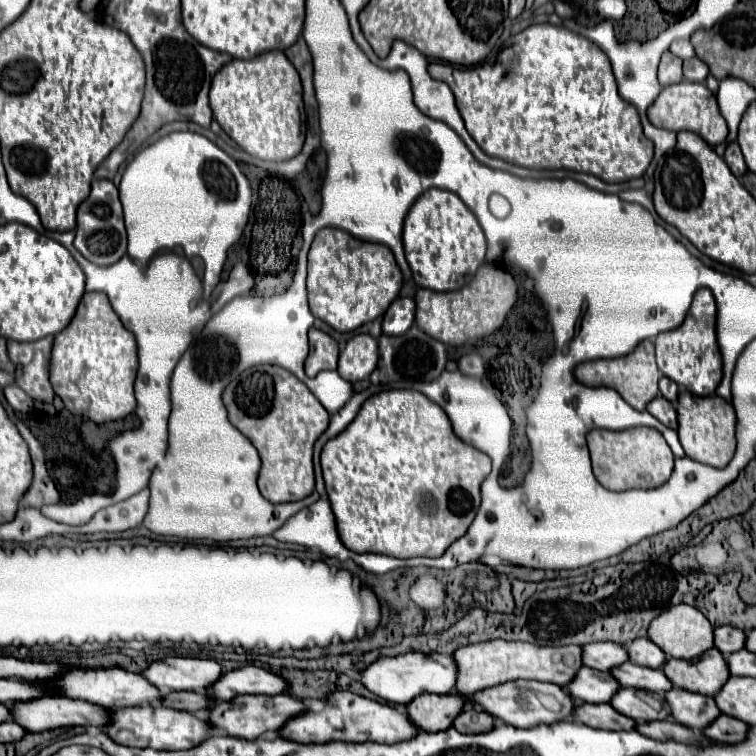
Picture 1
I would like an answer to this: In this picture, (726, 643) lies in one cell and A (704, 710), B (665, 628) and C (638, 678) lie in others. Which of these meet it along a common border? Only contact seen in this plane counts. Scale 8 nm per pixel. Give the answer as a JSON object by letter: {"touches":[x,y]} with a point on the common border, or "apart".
{"A":"apart","B":{"touches":[713,637]},"C":"apart"}

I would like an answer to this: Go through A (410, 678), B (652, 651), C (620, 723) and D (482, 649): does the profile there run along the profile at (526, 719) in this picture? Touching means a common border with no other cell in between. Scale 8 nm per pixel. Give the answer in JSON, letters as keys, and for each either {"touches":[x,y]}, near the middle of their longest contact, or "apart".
{"A":"apart","B":"apart","C":{"touches":[572,711]},"D":{"touches":[515,680]}}

